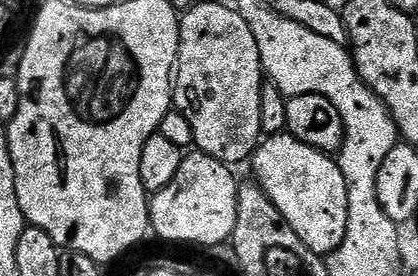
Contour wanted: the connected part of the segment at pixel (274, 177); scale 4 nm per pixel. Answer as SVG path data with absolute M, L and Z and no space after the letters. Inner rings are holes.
M280 134L278 136L267 136L256 147L253 157L255 164L255 176L263 193L277 206L277 210L289 222L293 234L309 246L318 256L326 258L345 238L345 230L349 222L349 194L345 186L345 174L341 174L338 159L334 155L317 150L305 142L298 140L296 136L290 134Z

